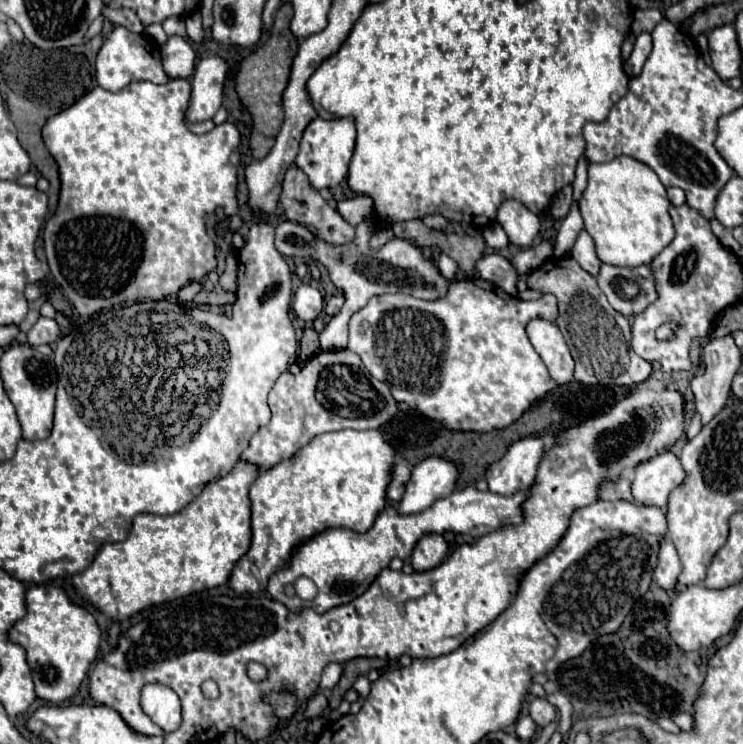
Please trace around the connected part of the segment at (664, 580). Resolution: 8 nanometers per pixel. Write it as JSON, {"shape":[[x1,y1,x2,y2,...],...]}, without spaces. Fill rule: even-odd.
{"shape":[[662,538,660,550,658,550,658,564,654,568,654,578,660,588,674,590,678,574,680,574,680,560,678,560,676,548,668,538]]}

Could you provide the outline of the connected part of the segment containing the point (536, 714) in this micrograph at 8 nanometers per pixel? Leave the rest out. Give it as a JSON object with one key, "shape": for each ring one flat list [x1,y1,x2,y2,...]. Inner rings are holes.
{"shape":[[534,698,530,702,530,716,538,726,546,726,556,720,556,708,546,698]]}

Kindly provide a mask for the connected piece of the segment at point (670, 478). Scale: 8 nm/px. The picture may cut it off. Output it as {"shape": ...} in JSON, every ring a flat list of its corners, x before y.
{"shape":[[672,452,660,454,660,456,640,464,640,466,636,466,636,476,634,476,634,482,632,482,634,502,642,504,642,506,656,506,656,508,664,510,666,502,668,502,668,494,676,486,680,486,682,480,684,480,684,470,680,468,680,460]]}

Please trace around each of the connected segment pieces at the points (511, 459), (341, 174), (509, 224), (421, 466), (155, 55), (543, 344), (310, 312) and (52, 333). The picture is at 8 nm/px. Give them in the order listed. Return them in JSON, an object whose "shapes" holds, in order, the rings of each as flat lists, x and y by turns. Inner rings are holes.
{"shapes":[[[522,438,514,442,502,460,494,462,486,472,490,492,502,496,526,492,534,482,542,454,544,444,540,438]],[[352,116,334,118,334,120,316,118,304,130,304,136,300,142,300,152,296,156,296,166,300,166,306,172,306,176,310,178,310,184,316,190,334,188,348,174,350,158,354,152,354,142,356,142,356,124,354,124]],[[506,200,506,202,502,202,502,206,498,208,496,220,504,228,504,232,508,234,510,242,516,244,516,246,520,246,520,248,532,246,534,238,538,236,538,228,540,228,538,216,532,214,518,200]],[[428,456,418,462,406,484,404,498,398,504,400,514,422,512,436,498,448,496,456,490,458,466,440,456]],[[116,26,98,52,96,80,104,90,120,92,128,84,140,82,140,80,148,80,154,84,166,84,168,76,166,76,162,62,160,62,160,50,152,40,148,40,144,34,134,34,124,26]],[[534,318,526,326,528,338,534,350,540,354,542,362,546,364,550,376,558,384,572,382,574,376,574,360,570,356,568,344,560,332,560,328,544,318]],[[300,284,300,288,294,294,292,306,294,306,294,312,300,320,312,322,324,310,324,298,318,288,314,288,310,284]],[[40,316,38,322,30,328,28,332,28,344,30,346,40,346,40,344,54,344,58,340,58,324,56,320,50,320,50,318,44,318]]]}

